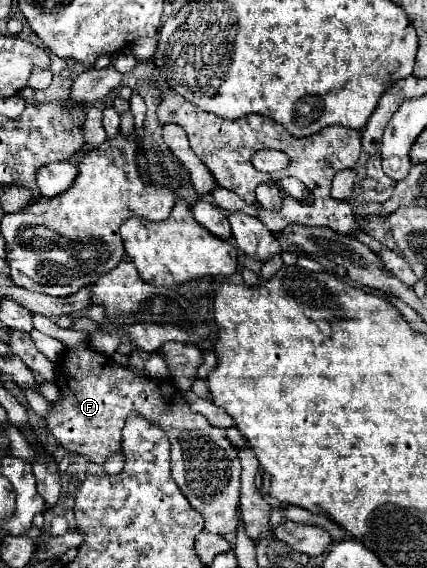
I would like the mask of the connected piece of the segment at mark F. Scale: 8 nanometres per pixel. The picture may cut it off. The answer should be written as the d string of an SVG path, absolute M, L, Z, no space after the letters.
M80 347L66 349L56 363L56 385L60 387L62 399L54 403L54 411L46 415L46 425L68 451L94 463L106 463L112 455L122 453L122 427L130 413L138 413L166 431L172 447L172 477L192 507L202 513L206 531L220 535L236 531L236 509L240 505L238 453L226 439L226 431L210 425L204 415L192 413L172 383L134 375L130 367L116 365L92 347Z

